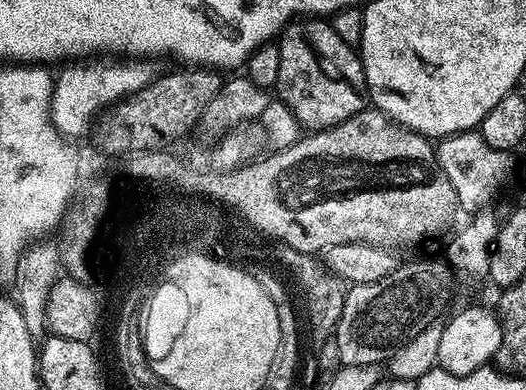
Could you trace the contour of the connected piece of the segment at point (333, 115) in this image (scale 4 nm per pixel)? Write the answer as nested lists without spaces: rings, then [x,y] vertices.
[[[294,19],[281,30],[276,44],[279,47],[279,79],[275,89],[281,92],[278,93],[279,100],[290,109],[301,127],[309,131],[329,129],[366,108],[367,90],[360,52],[354,46],[343,43],[328,20]]]

